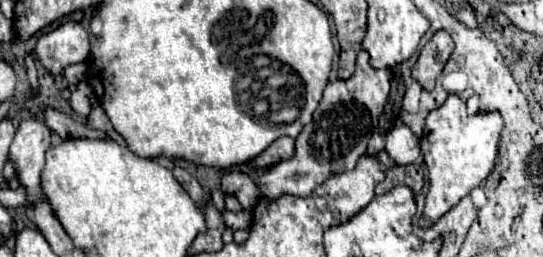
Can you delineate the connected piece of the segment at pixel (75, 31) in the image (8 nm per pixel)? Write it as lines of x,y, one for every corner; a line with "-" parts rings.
66,21
38,39
36,55
46,71
50,71
54,77
62,77
64,67
88,59
88,31
76,21

